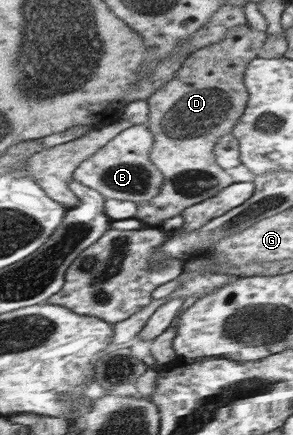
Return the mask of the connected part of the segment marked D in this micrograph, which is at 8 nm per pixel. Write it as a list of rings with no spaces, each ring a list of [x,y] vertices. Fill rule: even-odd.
[[[247,24],[236,25],[217,45],[194,52],[172,79],[146,99],[150,111],[148,127],[153,133],[149,159],[163,175],[163,182],[154,197],[137,204],[134,218],[146,223],[145,227],[161,226],[162,221],[179,215],[192,203],[216,195],[233,182],[217,164],[213,148],[222,135],[232,132],[245,113],[250,97],[244,84],[246,65],[258,56],[263,44],[264,32]]]

